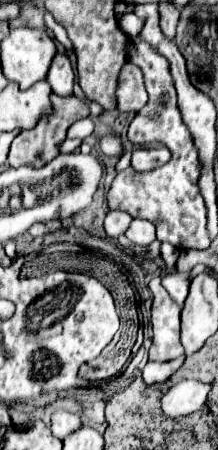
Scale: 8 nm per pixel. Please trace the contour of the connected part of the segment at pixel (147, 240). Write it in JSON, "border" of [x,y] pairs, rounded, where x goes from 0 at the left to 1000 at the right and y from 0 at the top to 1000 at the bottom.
{"border":[[[624,484],[606,489],[596,507],[578,511],[578,529],[633,547],[688,547],[716,533],[716,507],[688,489]]]}

